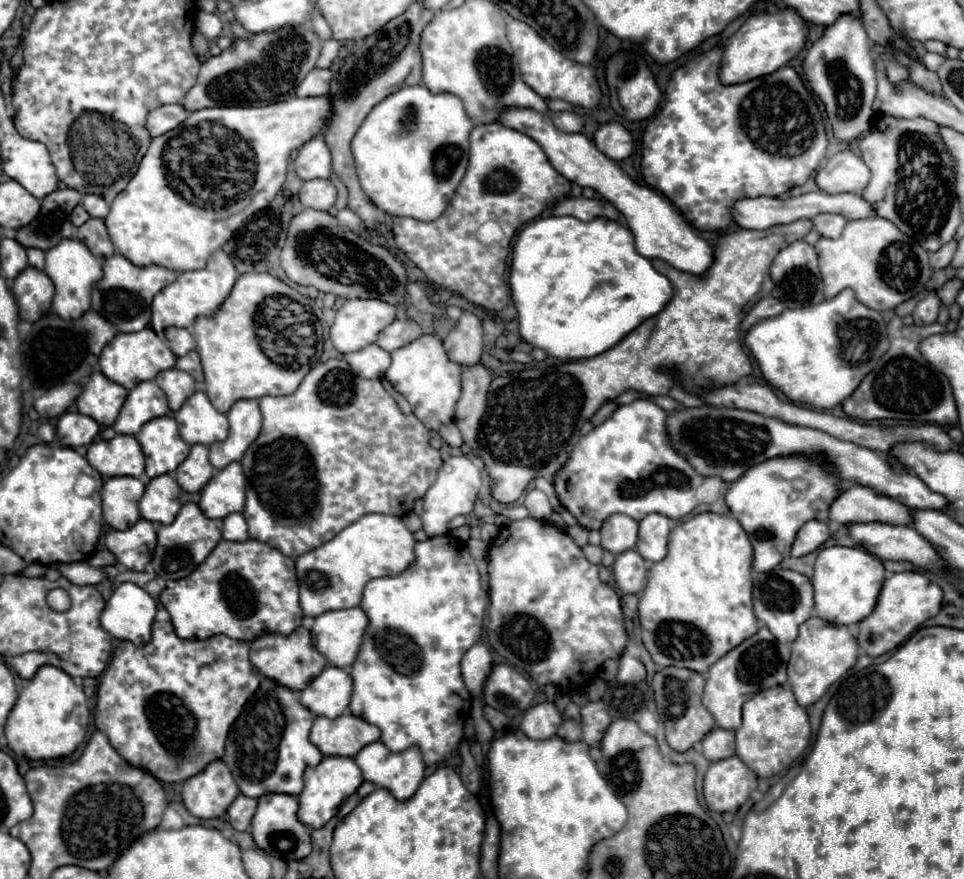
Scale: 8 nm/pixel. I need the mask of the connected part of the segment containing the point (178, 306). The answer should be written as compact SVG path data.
M217 250L211 254L211 260L207 262L207 266L203 270L193 270L193 272L181 272L177 276L177 280L163 288L151 304L151 328L159 334L169 326L177 326L177 328L191 328L195 318L199 316L213 316L221 304L227 300L227 296L231 294L235 282L237 282L239 274L231 262L231 258L223 252Z

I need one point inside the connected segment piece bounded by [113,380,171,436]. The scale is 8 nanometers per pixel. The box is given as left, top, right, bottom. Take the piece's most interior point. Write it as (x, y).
(146, 401)

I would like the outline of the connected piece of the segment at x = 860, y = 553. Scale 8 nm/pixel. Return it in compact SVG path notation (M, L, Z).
M831 546L823 548L815 560L815 574L811 578L815 588L815 614L831 624L857 624L875 610L879 588L885 582L883 562L865 548Z

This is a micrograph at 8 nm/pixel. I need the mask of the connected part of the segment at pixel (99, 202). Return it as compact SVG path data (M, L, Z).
M83 196L83 208L89 212L89 216L93 218L105 218L109 214L109 204L101 198L101 196Z

